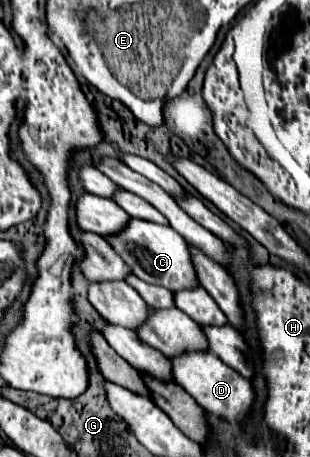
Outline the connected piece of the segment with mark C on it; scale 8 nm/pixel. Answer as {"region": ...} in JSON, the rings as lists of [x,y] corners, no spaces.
{"region":[[[130,218],[120,232],[108,234],[104,238],[116,250],[116,254],[120,254],[120,258],[128,264],[132,274],[136,274],[144,282],[166,286],[172,292],[192,288],[198,284],[196,274],[192,272],[192,262],[188,258],[186,240],[176,230],[172,230],[172,226]]]}

